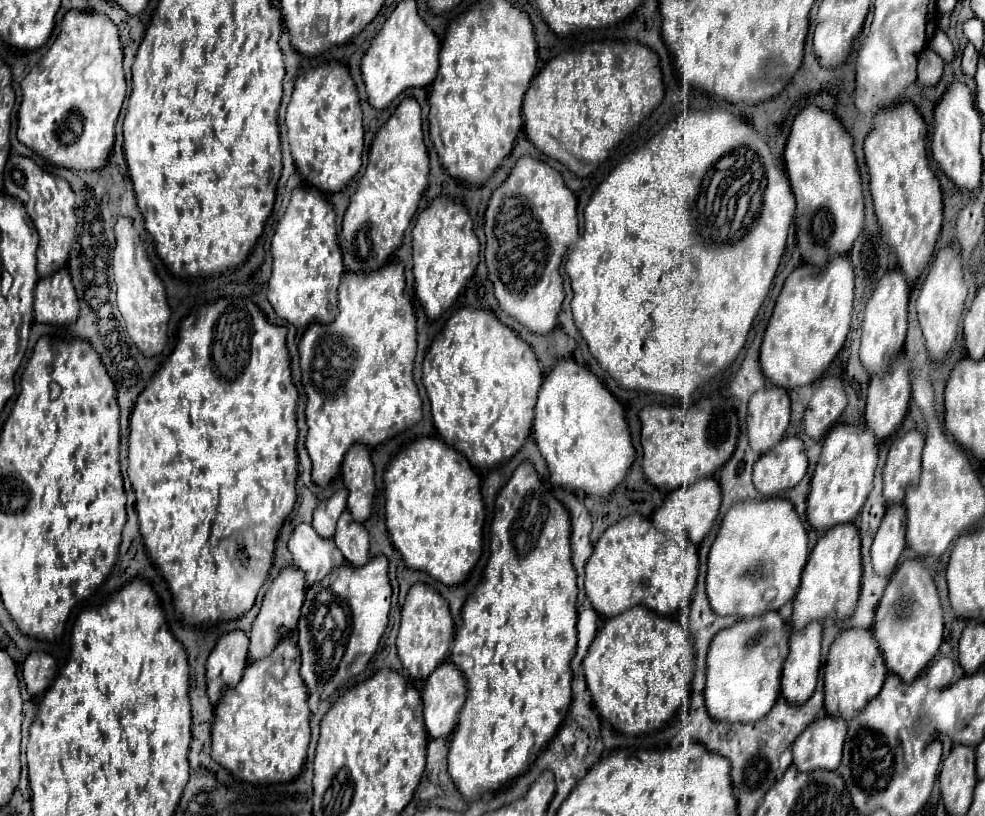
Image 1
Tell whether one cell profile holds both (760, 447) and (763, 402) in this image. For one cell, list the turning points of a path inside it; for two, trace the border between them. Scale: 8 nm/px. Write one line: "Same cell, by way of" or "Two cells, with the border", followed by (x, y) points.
Same cell, by way of (755, 430)

